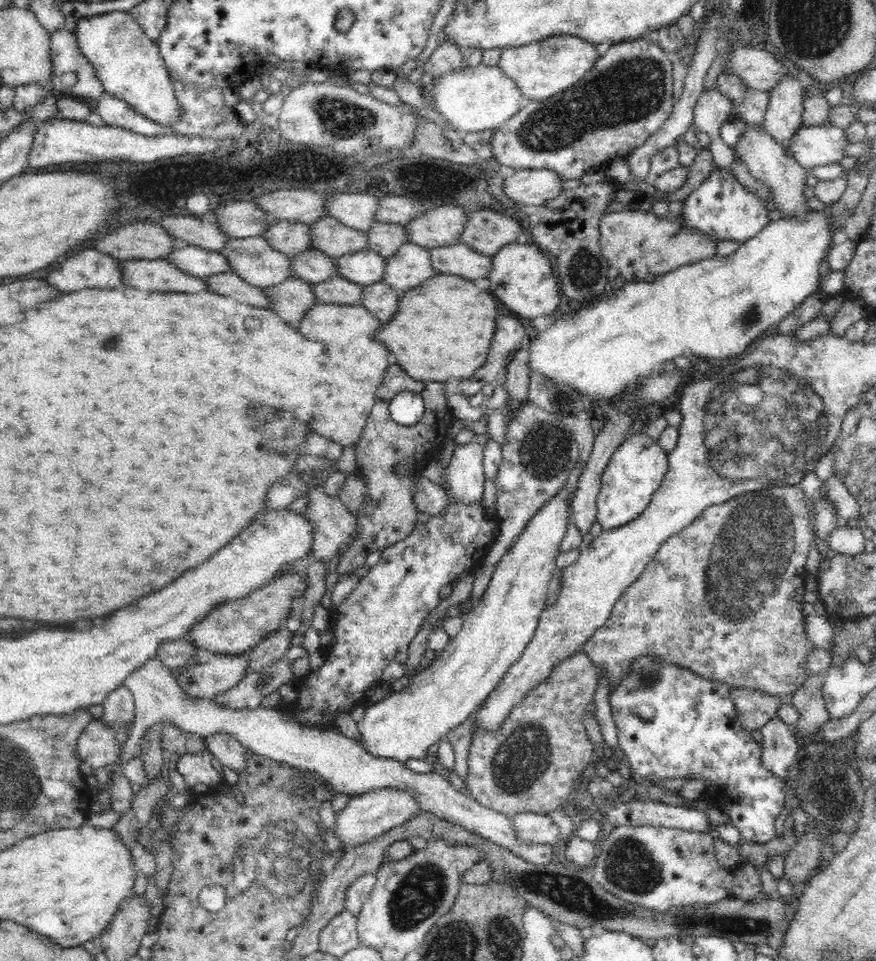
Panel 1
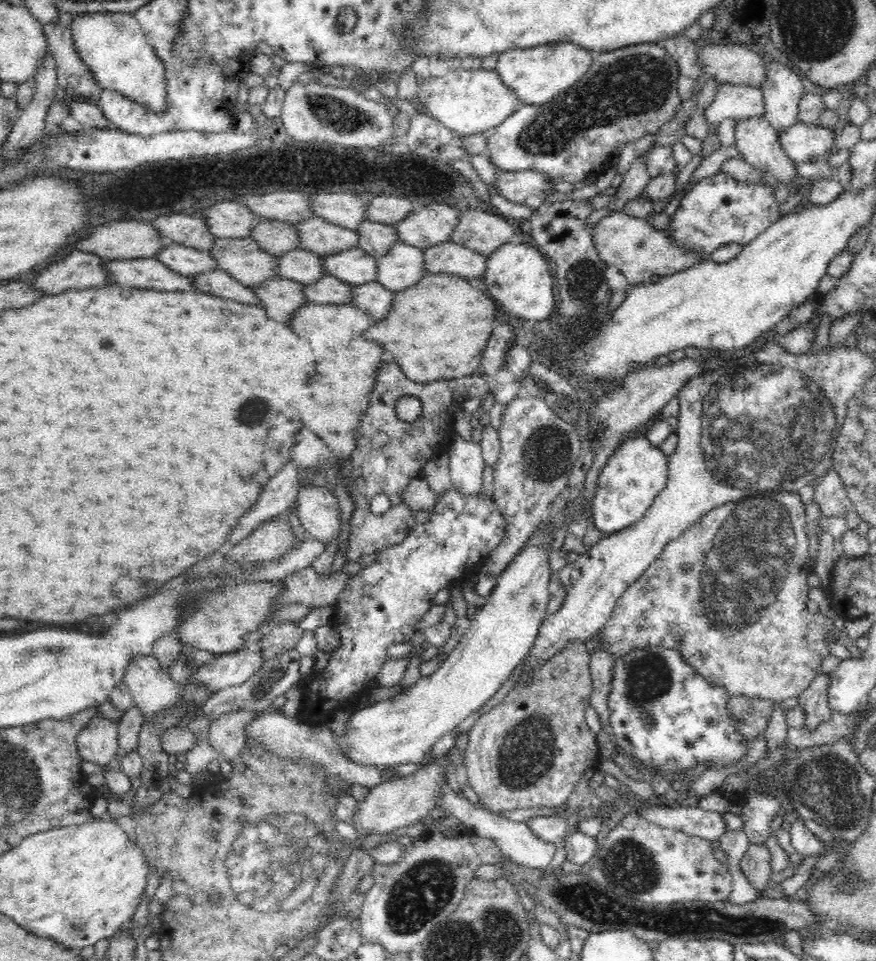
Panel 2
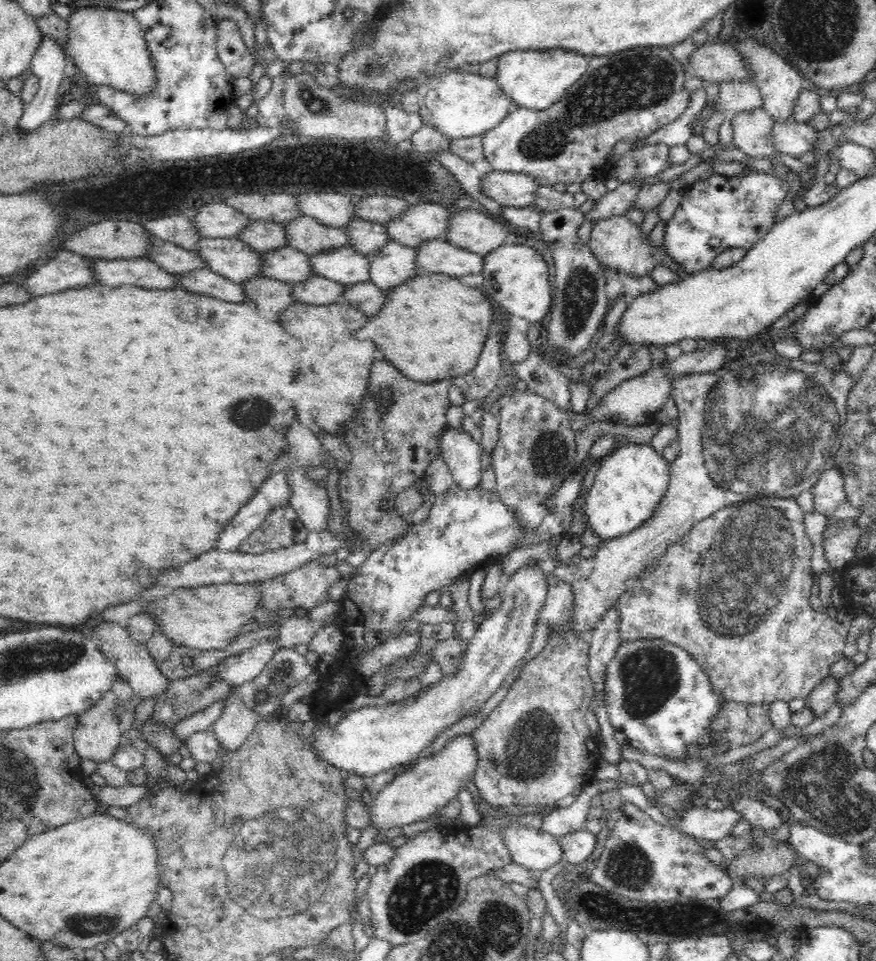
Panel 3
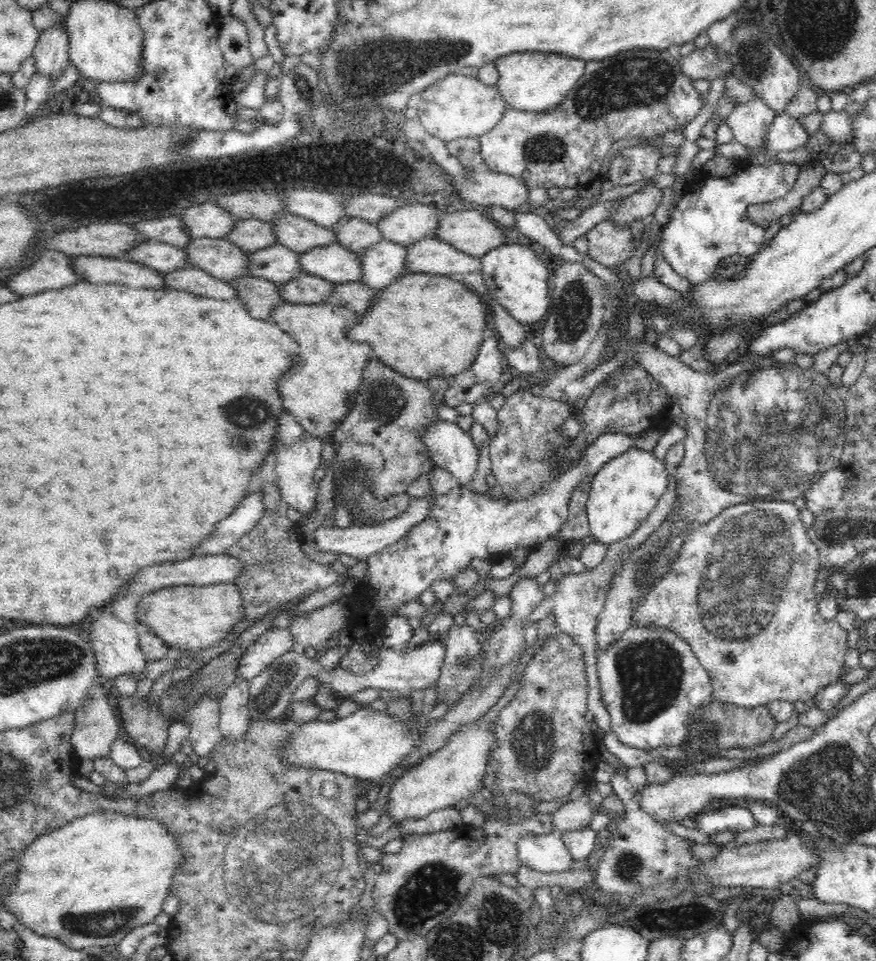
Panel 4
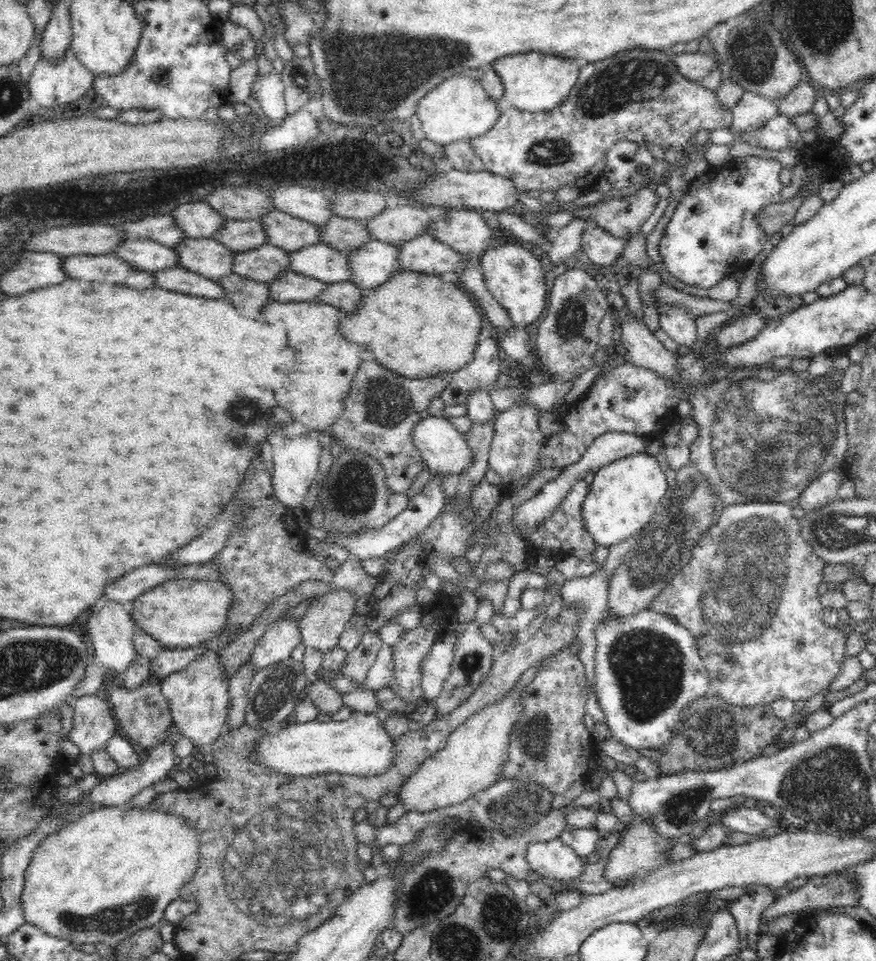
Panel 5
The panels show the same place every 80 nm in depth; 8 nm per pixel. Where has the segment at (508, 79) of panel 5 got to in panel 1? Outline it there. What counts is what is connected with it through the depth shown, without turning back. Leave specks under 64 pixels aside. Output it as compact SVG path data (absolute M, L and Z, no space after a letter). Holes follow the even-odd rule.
M572 34L556 35L524 46L502 49L498 66L510 79L516 81L525 101L541 101L582 80L584 75L594 68L596 60L600 57L594 43L588 43Z

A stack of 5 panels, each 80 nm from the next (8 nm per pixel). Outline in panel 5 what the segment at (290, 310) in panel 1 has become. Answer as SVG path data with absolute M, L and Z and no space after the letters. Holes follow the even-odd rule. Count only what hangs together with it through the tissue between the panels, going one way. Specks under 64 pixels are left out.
M230 274L216 280L226 290L226 299L244 316L248 318L258 318L264 310L264 306L270 303L270 285L268 283L257 282L244 276Z

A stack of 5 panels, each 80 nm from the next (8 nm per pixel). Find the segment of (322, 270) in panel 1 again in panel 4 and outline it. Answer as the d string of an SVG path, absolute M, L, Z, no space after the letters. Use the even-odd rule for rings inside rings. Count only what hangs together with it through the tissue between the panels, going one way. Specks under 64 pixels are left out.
M277 243L248 254L249 275L286 284L302 272L300 254Z

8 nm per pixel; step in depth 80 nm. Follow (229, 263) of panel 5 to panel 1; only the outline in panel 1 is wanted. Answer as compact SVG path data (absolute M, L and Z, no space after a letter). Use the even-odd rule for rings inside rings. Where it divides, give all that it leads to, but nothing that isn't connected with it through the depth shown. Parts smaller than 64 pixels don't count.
M261 236L245 239L229 237L220 253L228 259L232 272L260 289L276 286L293 277L290 257L278 252Z

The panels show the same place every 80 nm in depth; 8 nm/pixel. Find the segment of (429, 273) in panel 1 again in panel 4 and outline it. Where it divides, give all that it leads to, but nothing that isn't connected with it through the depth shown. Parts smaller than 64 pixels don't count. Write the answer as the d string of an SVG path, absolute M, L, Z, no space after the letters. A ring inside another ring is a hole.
M383 238L361 254L360 268L363 276L360 282L376 292L385 289L409 273L406 268L406 256L407 249L404 245Z

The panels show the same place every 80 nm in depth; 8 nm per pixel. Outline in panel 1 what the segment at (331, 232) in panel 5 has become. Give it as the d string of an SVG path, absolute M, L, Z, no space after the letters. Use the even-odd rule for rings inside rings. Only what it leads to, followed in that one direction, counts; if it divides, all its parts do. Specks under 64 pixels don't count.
M376 221L368 230L368 248L378 252L385 259L394 256L398 248L406 243L408 243L408 237L402 225Z

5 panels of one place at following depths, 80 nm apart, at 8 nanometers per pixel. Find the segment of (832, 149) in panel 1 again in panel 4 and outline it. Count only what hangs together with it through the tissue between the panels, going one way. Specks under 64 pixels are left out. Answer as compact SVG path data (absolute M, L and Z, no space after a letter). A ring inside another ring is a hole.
M788 113L777 115L768 130L765 146L768 151L776 153L789 153L798 148L805 148L811 137L811 134L800 125L800 121L792 118Z

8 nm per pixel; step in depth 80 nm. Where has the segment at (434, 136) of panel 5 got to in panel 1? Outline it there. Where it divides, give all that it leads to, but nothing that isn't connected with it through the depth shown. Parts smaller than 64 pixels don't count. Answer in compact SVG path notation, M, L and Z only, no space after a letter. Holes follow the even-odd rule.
M482 62L475 67L467 65L459 71L444 74L435 84L430 97L448 125L461 134L501 128L521 109L525 101L516 81L502 72L498 65Z

